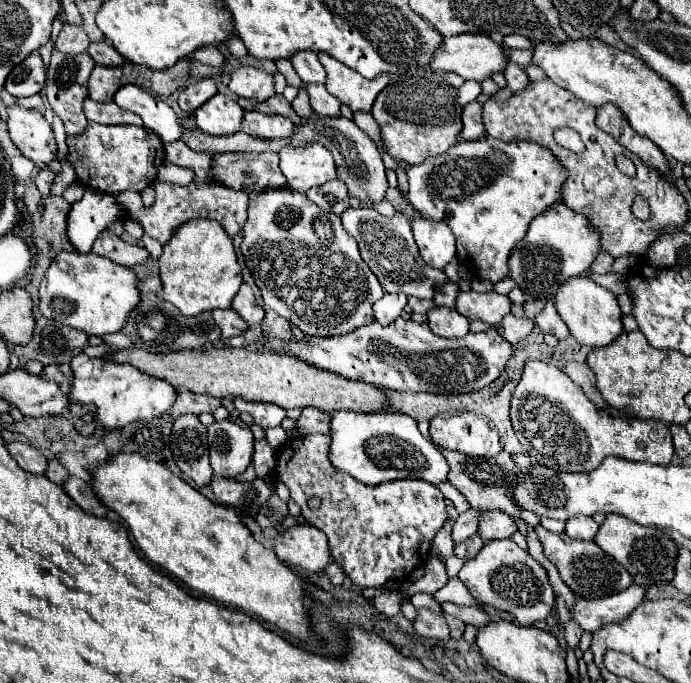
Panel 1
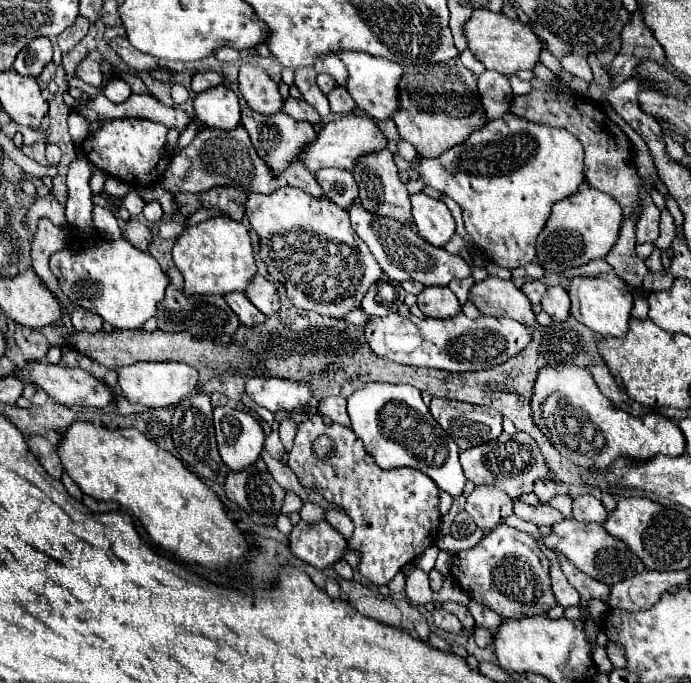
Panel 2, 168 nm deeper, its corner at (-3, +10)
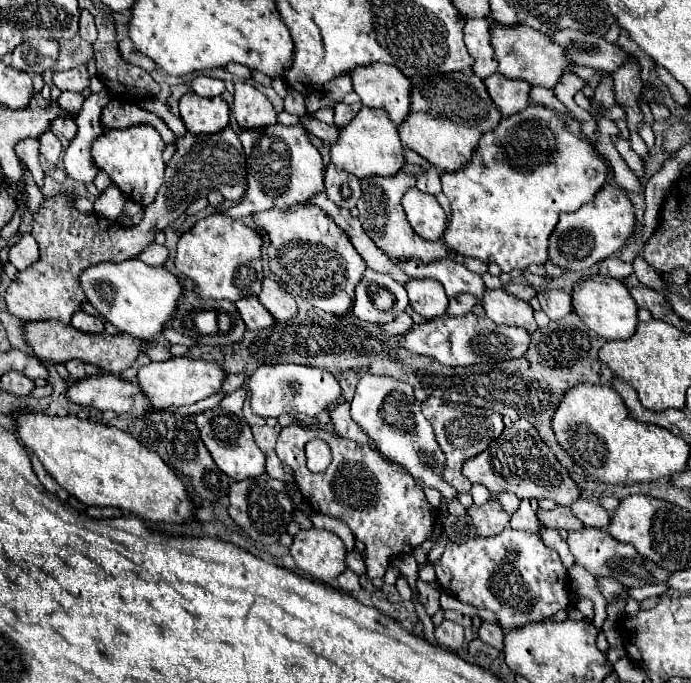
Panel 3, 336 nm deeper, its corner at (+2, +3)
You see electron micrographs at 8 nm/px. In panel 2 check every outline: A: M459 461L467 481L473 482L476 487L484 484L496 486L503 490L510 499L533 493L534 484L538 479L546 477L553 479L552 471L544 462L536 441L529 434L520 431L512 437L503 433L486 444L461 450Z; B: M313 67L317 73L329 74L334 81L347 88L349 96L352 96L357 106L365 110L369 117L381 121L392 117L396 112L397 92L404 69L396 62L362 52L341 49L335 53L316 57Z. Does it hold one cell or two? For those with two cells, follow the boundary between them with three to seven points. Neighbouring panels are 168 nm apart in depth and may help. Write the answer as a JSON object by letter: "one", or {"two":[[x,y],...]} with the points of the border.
{"A":"one","B":{"two":[[335,53],[346,70],[345,86]]}}

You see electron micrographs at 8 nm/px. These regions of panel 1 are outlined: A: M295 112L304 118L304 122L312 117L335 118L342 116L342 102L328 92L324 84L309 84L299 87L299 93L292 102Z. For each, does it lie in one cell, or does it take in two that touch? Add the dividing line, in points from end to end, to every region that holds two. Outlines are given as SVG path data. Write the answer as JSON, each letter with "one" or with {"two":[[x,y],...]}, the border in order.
{"A":{"two":[[306,85],[306,92],[315,115]]}}

